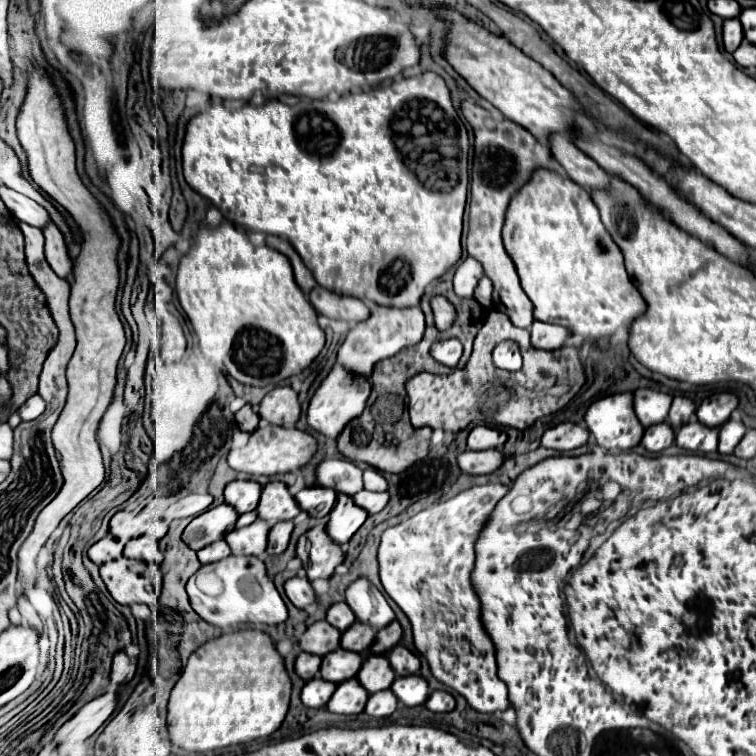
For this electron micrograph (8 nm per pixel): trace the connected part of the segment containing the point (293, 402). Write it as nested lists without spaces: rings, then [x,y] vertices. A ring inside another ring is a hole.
[[[279,386],[269,392],[259,408],[259,416],[277,426],[295,426],[301,416],[301,406],[297,400],[297,392],[289,386]]]

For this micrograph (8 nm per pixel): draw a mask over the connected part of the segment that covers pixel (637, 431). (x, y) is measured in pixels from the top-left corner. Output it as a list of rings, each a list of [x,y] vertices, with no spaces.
[[[621,392],[593,402],[585,414],[585,420],[599,446],[611,452],[623,452],[637,446],[645,432],[635,416],[633,394]]]

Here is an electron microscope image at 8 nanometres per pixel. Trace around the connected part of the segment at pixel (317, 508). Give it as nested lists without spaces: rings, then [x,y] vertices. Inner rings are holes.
[[[323,486],[303,488],[295,496],[297,504],[301,506],[301,510],[305,510],[313,518],[327,516],[331,512],[333,504],[335,504],[335,498],[337,498],[337,492],[333,492],[331,488],[323,488]]]

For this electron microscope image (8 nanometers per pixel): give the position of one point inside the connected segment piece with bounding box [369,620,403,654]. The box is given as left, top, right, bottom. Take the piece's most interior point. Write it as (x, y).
(387, 637)

